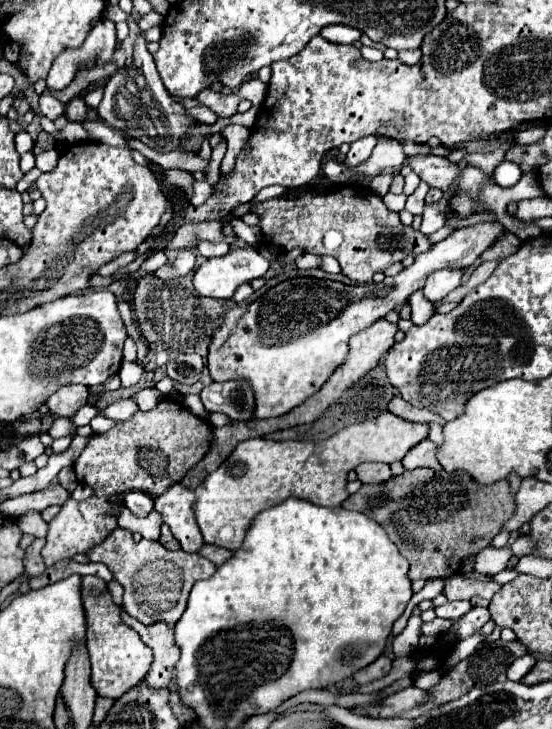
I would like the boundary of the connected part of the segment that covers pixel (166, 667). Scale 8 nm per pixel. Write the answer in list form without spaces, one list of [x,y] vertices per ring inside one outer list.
[[[153,624],[153,626],[147,626],[147,634],[141,638],[145,644],[149,644],[155,656],[151,670],[145,676],[147,684],[153,688],[169,686],[171,672],[181,656],[181,648],[177,648],[173,640],[173,628],[169,624]]]

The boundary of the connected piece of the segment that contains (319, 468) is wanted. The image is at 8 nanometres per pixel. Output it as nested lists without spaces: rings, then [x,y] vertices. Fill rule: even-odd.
[[[385,410],[373,420],[343,428],[341,432],[315,444],[315,452],[314,442],[307,440],[284,442],[251,438],[239,442],[231,456],[215,472],[207,474],[195,490],[195,518],[201,528],[201,534],[207,544],[237,550],[253,516],[291,496],[309,500],[319,506],[339,506],[349,496],[345,490],[349,470],[357,468],[363,462],[391,464],[395,460],[401,460],[409,448],[427,438],[427,432],[427,424],[413,424]],[[321,480],[325,480],[325,484],[321,484]],[[223,526],[233,528],[231,542],[223,542],[219,538]]]

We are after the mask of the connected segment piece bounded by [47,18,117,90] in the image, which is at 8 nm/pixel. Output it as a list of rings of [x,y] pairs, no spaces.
[[[103,18],[93,26],[93,30],[79,48],[69,48],[61,52],[61,56],[57,56],[47,74],[47,88],[49,90],[67,88],[79,68],[95,68],[99,64],[105,64],[111,60],[115,50],[117,50],[115,24]]]

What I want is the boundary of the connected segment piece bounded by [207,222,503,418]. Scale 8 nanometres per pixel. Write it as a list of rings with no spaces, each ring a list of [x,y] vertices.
[[[481,222],[469,228],[455,230],[449,238],[443,242],[437,242],[429,252],[419,254],[413,262],[413,266],[399,272],[395,278],[387,276],[381,284],[367,282],[367,284],[355,284],[347,286],[333,280],[319,280],[319,278],[293,278],[279,282],[277,286],[269,288],[261,298],[239,304],[225,314],[221,314],[221,326],[213,332],[211,344],[209,344],[209,376],[215,382],[227,382],[227,380],[245,380],[255,394],[255,412],[253,418],[275,418],[281,414],[287,414],[305,398],[315,394],[333,374],[335,368],[339,368],[345,362],[345,356],[349,352],[349,338],[363,328],[369,328],[373,322],[385,318],[387,312],[395,310],[399,304],[407,304],[409,296],[423,288],[429,274],[441,270],[441,268],[467,268],[471,266],[481,252],[491,246],[499,236],[503,234],[503,226],[499,222]]]

